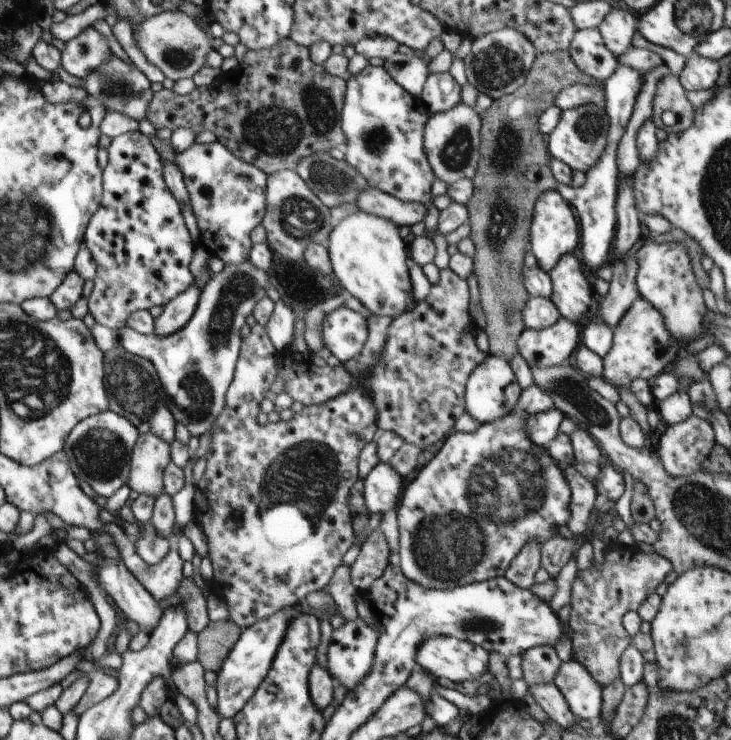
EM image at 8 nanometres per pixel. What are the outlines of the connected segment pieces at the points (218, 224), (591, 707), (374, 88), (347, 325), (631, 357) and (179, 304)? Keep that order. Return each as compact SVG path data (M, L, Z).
M146 118L139 122L139 130L142 131L166 161L174 163L180 172L189 192L190 206L200 228L200 238L196 243L196 249L206 252L210 257L218 257L225 265L240 264L249 259L253 242L250 233L261 224L266 214L266 185L268 175L256 165L244 162L235 157L223 144L218 141L213 143L194 143L188 150L179 153L173 149L169 142L164 142L158 135L155 126Z
M574 658L560 665L558 674L555 678L555 685L562 692L573 715L581 720L586 719L594 722L601 717L601 708L603 705L603 686L594 680L594 677Z
M369 64L358 74L348 76L346 82L345 101L341 110L342 130L346 137L343 145L344 160L357 168L370 187L391 194L405 203L432 204L434 196L431 186L436 178L423 147L424 129L431 114L383 66L373 67Z
M344 305L329 312L323 322L325 346L343 364L360 356L368 335L364 316Z
M640 296L630 305L628 312L613 330L611 349L603 358L603 378L618 389L630 389L633 380L651 382L660 373L668 370L681 353L680 348L684 344L686 343L671 337L662 314Z
M192 283L184 292L173 298L163 306L160 316L155 318L154 333L157 335L171 335L182 330L198 306L201 288Z

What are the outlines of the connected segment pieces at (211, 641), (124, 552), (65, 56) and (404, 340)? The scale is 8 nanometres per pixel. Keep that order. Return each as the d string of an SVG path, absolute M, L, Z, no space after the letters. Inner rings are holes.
M209 621L208 626L203 631L198 633L198 661L205 668L206 672L210 674L216 674L222 662L227 658L232 647L238 642L241 632L243 631L234 621Z
M106 523L103 526L117 546L126 568L138 579L138 582L158 601L169 599L180 586L184 574L184 561L178 551L169 550L162 562L155 565L146 564L138 558L133 540L117 523Z
M93 25L66 42L62 50L61 65L68 74L85 79L112 54L106 38Z
M450 268L442 269L438 284L431 288L428 296L416 302L414 308L392 319L386 333L383 354L367 374L363 384L377 410L378 430L395 432L406 443L412 443L421 449L432 448L432 444L446 440L454 432L455 422L467 412L465 386L468 377L488 356L476 345L475 335L478 329L468 313L469 298L466 279L460 278Z

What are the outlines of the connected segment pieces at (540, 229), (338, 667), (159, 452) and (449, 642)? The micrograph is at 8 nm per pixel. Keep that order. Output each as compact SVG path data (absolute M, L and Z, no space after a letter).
M544 191L536 201L529 230L529 243L532 254L536 257L537 266L548 273L564 256L573 253L580 242L579 221L572 211L572 206L558 191Z
M361 617L346 620L340 628L334 629L328 645L327 664L324 668L335 681L348 691L353 691L364 680L372 668L379 632L372 629Z
M152 433L141 434L131 454L127 485L140 495L160 496L164 469L171 461L171 445Z
M429 637L417 648L415 659L422 669L431 672L436 678L459 683L488 679L488 655L489 652L481 646L458 640L456 637Z

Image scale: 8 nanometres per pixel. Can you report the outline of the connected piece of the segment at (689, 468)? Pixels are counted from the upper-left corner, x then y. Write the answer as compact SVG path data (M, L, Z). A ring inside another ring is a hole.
M692 414L686 420L668 425L666 432L660 437L656 453L670 476L683 477L701 469L701 464L709 457L715 443L712 425Z

